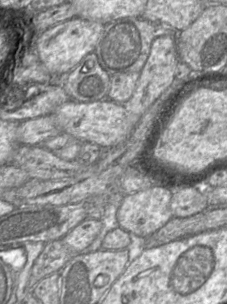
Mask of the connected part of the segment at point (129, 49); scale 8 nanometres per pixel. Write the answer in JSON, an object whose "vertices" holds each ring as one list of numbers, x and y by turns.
{"vertices":[[141,17,123,18,105,25,96,43,94,53,101,67,111,76,117,73,140,73,157,37,177,36,177,31,166,24,154,24]]}

